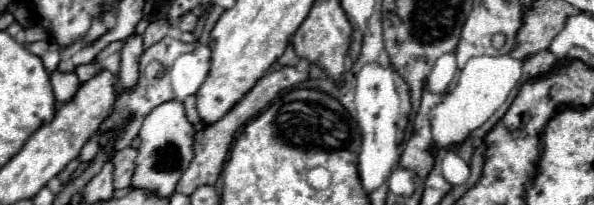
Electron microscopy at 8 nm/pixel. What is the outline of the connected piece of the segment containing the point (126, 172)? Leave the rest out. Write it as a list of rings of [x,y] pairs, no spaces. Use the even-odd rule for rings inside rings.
[[[124,148],[120,152],[114,154],[114,188],[128,188],[130,186],[130,176],[134,172],[134,156],[138,156],[138,152],[134,148]]]

